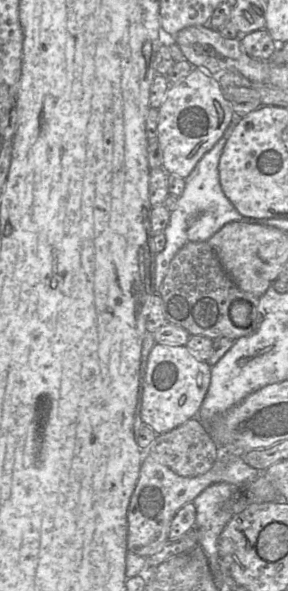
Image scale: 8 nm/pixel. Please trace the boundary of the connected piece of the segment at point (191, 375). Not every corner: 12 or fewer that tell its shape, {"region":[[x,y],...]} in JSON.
{"region":[[156,343],[140,388],[160,435],[197,417],[211,368],[186,345]]}

